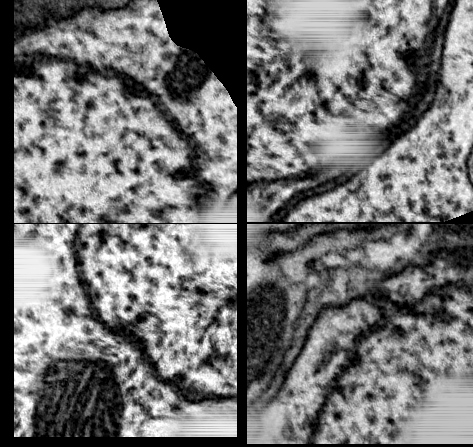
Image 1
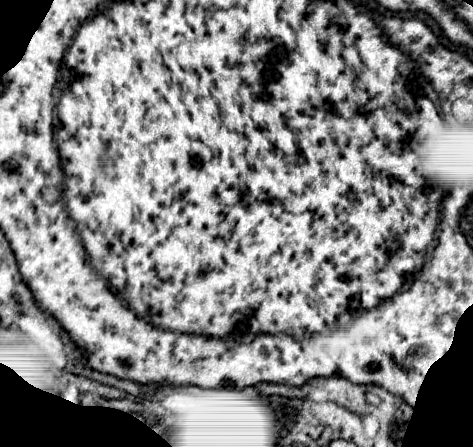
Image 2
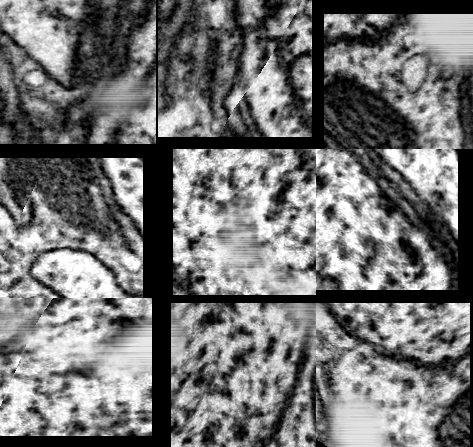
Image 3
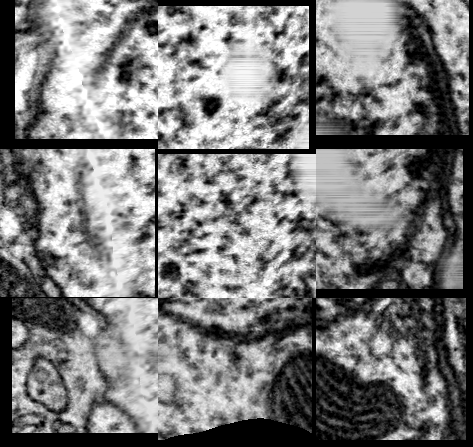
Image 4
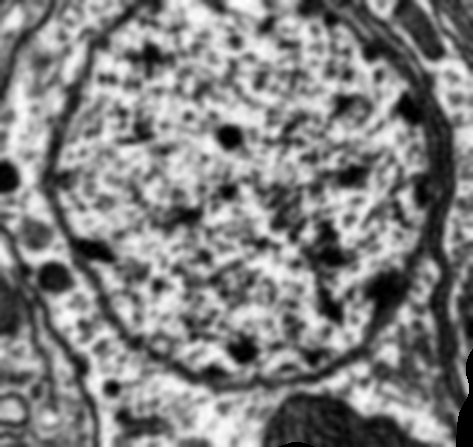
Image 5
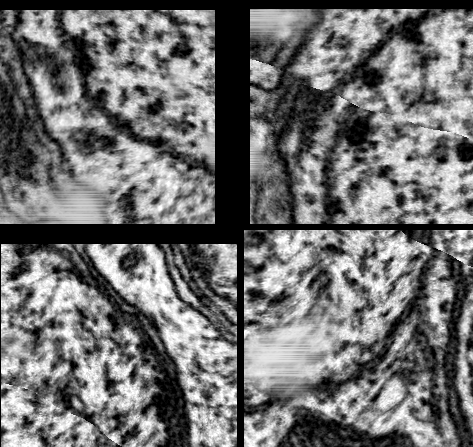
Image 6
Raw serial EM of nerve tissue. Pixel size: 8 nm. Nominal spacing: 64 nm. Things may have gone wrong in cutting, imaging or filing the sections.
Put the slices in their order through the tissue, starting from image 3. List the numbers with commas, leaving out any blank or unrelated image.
3, 1, 6, 4, 2, 5

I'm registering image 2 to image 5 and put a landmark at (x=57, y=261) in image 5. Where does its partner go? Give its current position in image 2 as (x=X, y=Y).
(x=235, y=358)

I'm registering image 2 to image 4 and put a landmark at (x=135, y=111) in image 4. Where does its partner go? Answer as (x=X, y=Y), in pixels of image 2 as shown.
(x=150, y=261)

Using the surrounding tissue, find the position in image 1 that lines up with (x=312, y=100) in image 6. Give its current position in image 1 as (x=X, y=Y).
(x=28, y=12)

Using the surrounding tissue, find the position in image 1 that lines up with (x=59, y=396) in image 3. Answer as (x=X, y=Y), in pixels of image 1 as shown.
(x=42, y=145)

